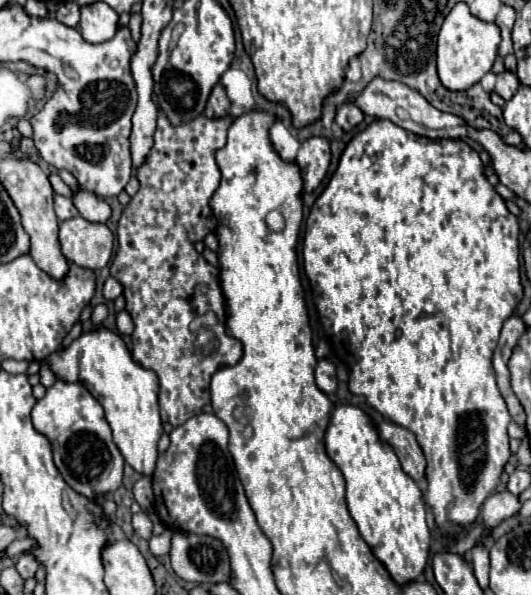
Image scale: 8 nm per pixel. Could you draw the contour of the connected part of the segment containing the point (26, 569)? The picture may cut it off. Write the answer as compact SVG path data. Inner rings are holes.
M24 553L24 555L20 555L20 559L16 561L16 571L20 573L22 579L32 579L34 573L36 573L36 569L38 569L38 561L34 559L32 553Z

